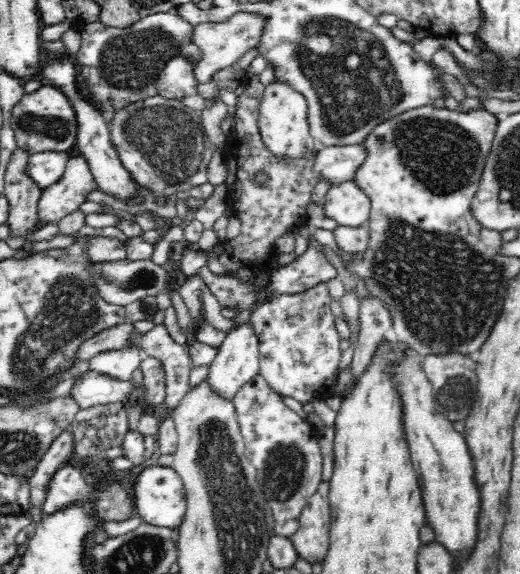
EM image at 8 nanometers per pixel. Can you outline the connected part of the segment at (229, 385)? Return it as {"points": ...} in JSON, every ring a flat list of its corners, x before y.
{"points":[[251,318,242,325,230,328,224,334,224,340,219,347,218,355,210,364,209,379,211,384,223,395,233,396,244,383,248,383,260,373,260,340]]}

